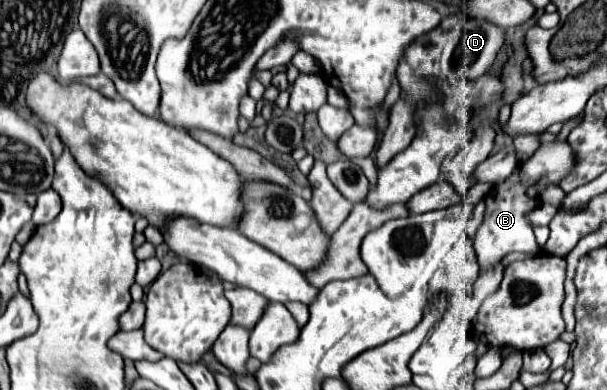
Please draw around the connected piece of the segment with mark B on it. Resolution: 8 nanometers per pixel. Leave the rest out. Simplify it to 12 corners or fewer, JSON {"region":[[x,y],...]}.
{"region":[[543,142],[485,196],[481,270],[537,252],[529,212],[573,170],[567,142]]}

